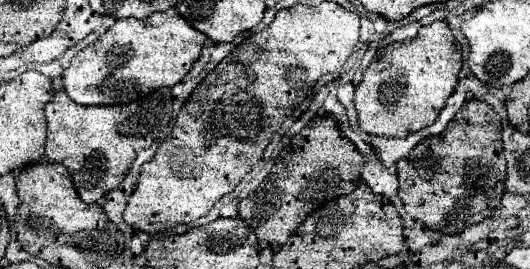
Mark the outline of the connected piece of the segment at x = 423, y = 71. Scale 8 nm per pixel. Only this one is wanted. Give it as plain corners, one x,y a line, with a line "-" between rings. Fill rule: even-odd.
433,22
431,26
421,28
419,34
411,40
395,42
377,50
377,56
363,72
361,84
355,88
355,110
359,128
373,136
405,138
425,126
431,126
437,120
447,98
455,90
459,70
461,70
461,46
455,44
455,38
447,22

